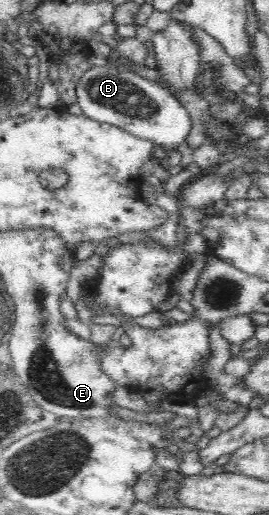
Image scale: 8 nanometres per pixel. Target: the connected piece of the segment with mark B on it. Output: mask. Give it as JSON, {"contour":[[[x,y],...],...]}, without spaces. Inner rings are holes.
{"contour":[[[112,64],[89,68],[77,82],[77,104],[85,116],[107,123],[150,140],[156,147],[163,147],[169,154],[187,140],[191,130],[189,112],[171,92],[159,83],[143,78],[133,71],[123,70]]]}

